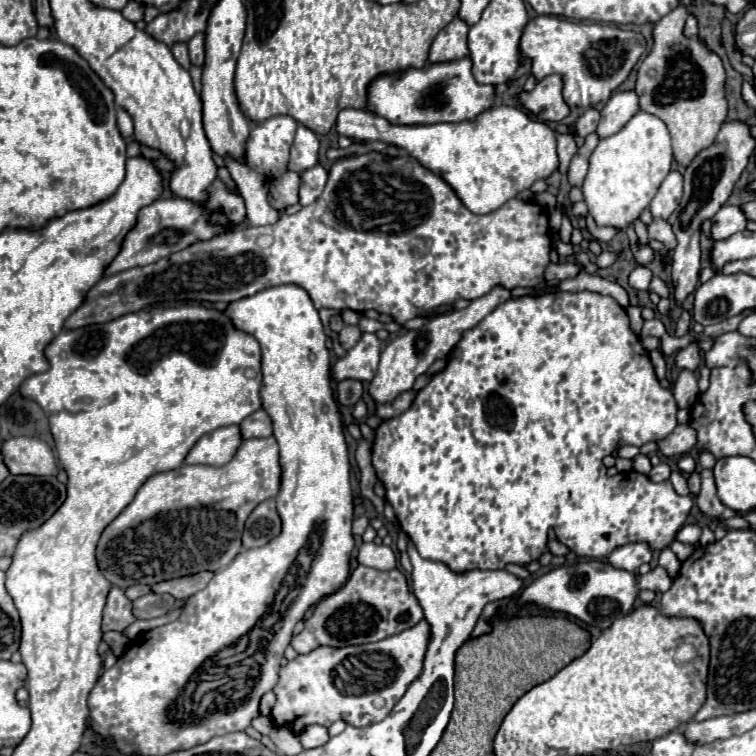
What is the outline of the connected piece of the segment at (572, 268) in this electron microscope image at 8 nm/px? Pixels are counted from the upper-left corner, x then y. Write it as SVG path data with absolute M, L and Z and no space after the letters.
M564 262L564 264L550 264L546 270L546 280L566 280L566 278L576 278L578 272L584 268L580 264Z

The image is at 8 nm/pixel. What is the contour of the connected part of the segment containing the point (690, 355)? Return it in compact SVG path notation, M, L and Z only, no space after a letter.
M690 342L684 350L680 350L676 354L676 366L678 368L686 368L686 370L696 370L702 362L702 354L700 354L700 346L698 342Z

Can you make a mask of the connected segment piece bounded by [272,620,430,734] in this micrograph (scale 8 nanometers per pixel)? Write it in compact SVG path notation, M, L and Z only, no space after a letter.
M422 620L380 642L344 648L314 648L308 654L298 654L280 668L280 680L274 688L274 724L300 734L312 724L330 728L336 720L344 720L350 726L364 728L384 720L396 700L406 692L408 684L422 672L428 632L430 628L426 620Z

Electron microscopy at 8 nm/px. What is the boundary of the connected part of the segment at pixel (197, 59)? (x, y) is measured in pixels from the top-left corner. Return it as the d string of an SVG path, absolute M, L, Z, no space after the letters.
M196 34L188 42L188 50L190 50L190 62L194 66L202 66L204 64L204 34Z

